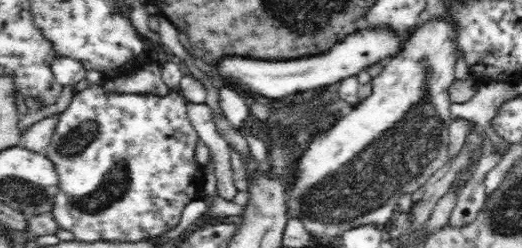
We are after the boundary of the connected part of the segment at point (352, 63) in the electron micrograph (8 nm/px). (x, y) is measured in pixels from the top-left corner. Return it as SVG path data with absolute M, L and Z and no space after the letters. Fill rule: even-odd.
M365 25L354 34L347 35L342 42L335 43L325 54L297 58L294 60L262 60L250 56L223 56L217 65L217 71L231 85L253 91L272 99L283 98L309 89L322 88L332 83L356 76L370 65L379 63L385 57L391 57L400 50L402 35L393 34L391 30L368 29Z

